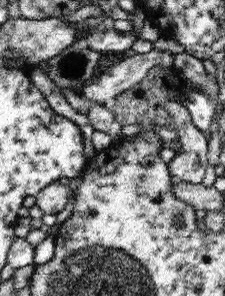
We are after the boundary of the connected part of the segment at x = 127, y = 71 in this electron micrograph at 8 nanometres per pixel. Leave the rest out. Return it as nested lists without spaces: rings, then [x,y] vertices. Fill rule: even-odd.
[[[152,50],[148,53],[129,53],[107,71],[101,71],[93,81],[80,87],[80,97],[86,97],[90,104],[104,105],[138,84],[154,66],[175,69],[175,55],[172,52]]]

